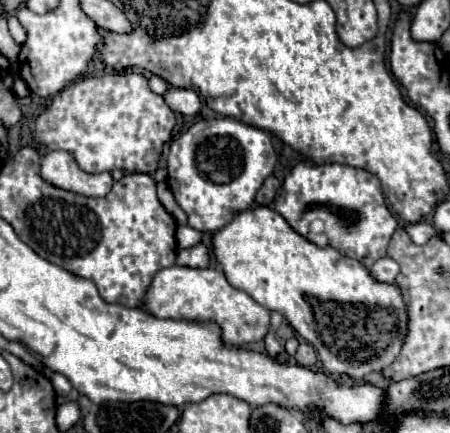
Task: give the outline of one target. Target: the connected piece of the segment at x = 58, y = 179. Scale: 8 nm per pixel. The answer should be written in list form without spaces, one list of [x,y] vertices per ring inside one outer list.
[[[48,151],[40,161],[40,175],[58,189],[86,197],[104,197],[114,183],[110,173],[84,173],[68,151]]]

